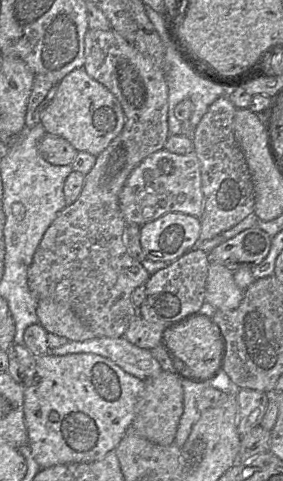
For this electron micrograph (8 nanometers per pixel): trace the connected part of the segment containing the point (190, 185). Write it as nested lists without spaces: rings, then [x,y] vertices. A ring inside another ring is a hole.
[[[165,149],[145,158],[129,175],[120,195],[120,209],[127,225],[144,226],[170,213],[200,218],[203,210],[202,173],[193,154],[174,154]]]

